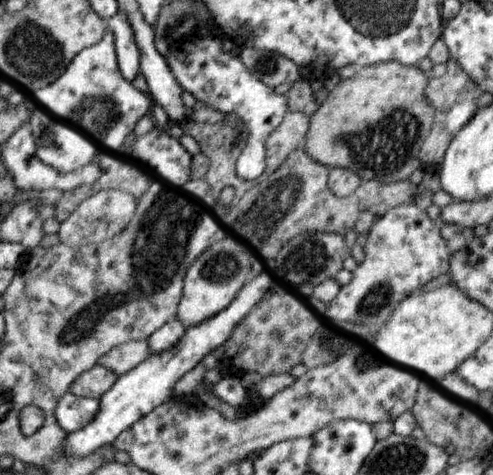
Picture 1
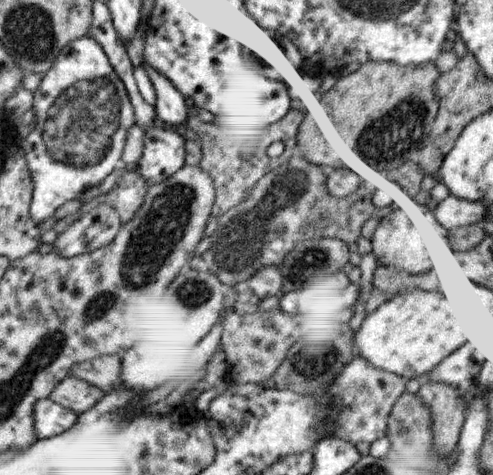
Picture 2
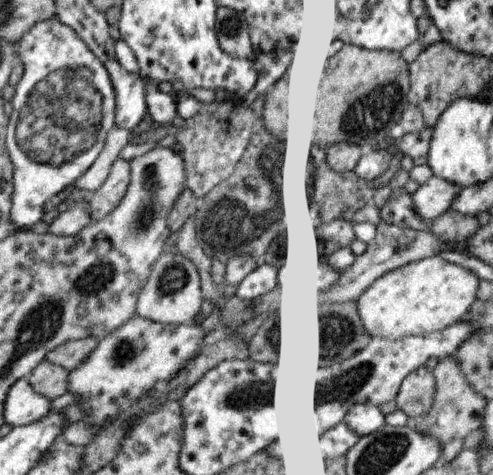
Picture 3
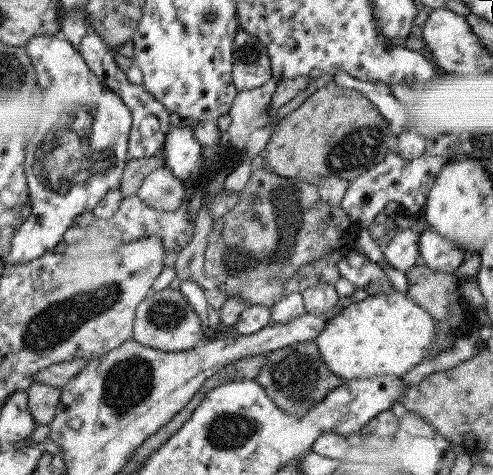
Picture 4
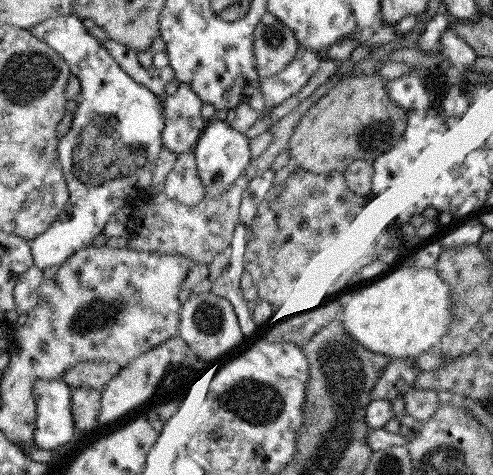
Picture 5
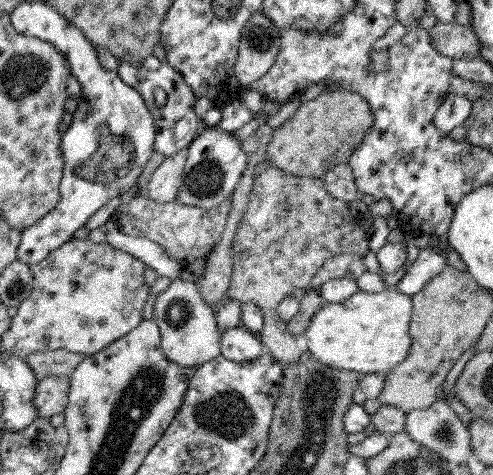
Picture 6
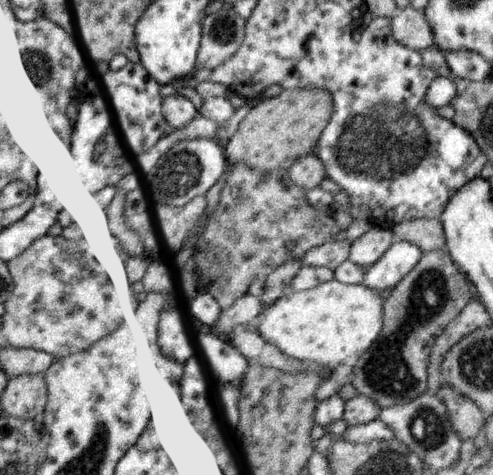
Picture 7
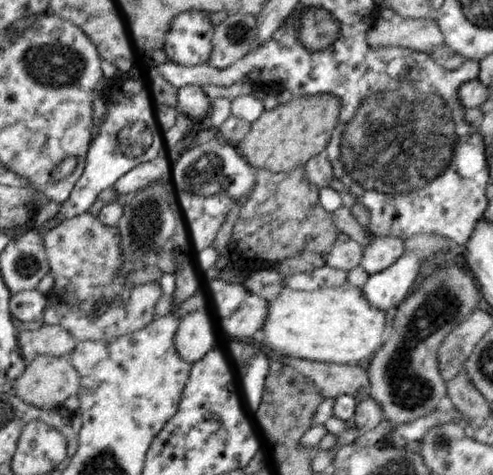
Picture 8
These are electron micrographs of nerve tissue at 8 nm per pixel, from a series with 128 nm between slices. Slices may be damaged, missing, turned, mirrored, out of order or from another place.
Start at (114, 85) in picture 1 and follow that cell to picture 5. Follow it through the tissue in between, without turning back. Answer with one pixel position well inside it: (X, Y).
(118, 128)

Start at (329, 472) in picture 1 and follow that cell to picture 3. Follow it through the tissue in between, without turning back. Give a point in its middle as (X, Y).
(364, 420)

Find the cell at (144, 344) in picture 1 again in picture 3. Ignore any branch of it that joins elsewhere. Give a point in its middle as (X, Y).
(71, 355)

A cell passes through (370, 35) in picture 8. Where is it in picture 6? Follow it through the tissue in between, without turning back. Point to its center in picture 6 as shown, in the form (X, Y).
(456, 42)

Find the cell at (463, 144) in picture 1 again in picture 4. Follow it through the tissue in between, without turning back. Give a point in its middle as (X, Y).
(463, 206)

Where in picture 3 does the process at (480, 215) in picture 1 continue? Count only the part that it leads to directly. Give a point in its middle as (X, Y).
(435, 197)

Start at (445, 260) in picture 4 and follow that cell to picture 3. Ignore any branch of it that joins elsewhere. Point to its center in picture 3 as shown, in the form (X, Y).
(470, 201)

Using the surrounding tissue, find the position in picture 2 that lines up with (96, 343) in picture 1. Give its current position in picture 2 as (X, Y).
(84, 355)

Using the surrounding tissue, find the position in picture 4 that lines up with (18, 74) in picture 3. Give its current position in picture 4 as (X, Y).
(30, 93)

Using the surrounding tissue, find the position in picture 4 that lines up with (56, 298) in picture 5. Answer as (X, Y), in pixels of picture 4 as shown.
(20, 304)

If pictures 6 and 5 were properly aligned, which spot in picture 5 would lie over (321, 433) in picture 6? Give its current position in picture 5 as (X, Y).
(349, 418)

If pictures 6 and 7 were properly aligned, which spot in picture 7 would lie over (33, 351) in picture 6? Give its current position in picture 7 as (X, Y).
(10, 351)

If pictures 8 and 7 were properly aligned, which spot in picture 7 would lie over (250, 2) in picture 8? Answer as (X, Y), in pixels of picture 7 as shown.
(230, 2)

